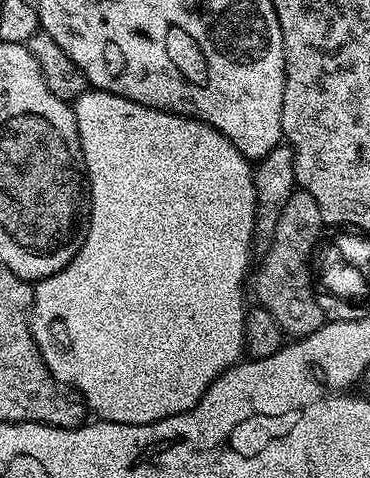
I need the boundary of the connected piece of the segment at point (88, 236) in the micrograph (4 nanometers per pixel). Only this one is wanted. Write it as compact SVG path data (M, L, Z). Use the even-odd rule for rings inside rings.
M87 89L72 104L73 116L77 122L77 132L79 133L79 141L81 142L81 152L83 153L83 161L85 162L85 177L87 180L87 226L85 228L85 239L81 243L81 248L75 253L73 260L63 269L59 269L59 273L55 273L46 279L36 280L33 289L33 309L29 317L29 328L33 334L35 345L39 349L39 353L43 357L43 361L47 365L47 369L53 374L58 384L65 385L70 383L74 387L72 390L83 400L86 408L90 412L93 411L98 420L107 423L130 423L131 425L143 425L144 423L154 423L160 419L166 419L172 415L178 415L184 411L189 411L203 397L203 393L207 393L207 389L211 384L229 370L234 363L242 358L245 351L245 313L247 304L245 304L245 287L247 291L247 279L245 283L245 274L249 271L249 258L255 255L255 244L253 241L253 230L255 229L255 185L253 184L253 167L250 160L245 158L243 153L239 153L239 149L235 149L235 145L231 145L231 141L227 141L227 137L223 137L223 133L219 133L211 125L200 123L197 119L188 119L185 115L172 115L166 111L159 109L151 109L147 105L139 105L135 101L127 101L127 97L119 97L115 93L107 93L96 89ZM62 327L65 335L69 338L69 347L57 347L57 330Z

